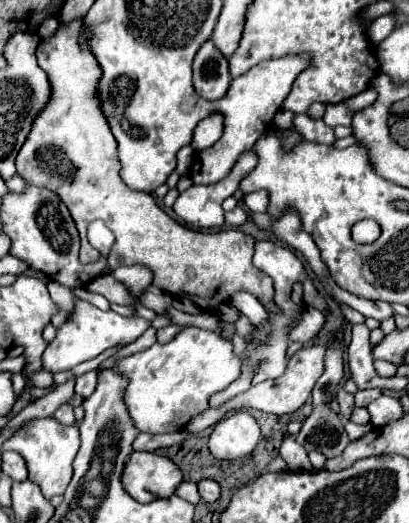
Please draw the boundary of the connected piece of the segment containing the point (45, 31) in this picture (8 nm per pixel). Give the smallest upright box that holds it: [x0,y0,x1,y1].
[38,18,59,39]

